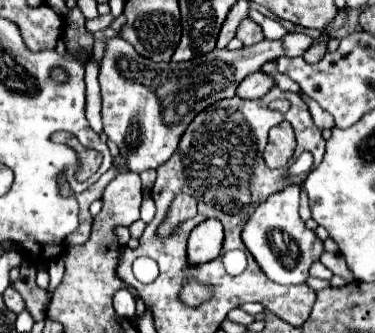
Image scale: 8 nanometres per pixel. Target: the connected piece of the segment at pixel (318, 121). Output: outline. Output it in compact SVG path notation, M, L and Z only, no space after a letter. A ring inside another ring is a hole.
M304 94L302 98L306 100L308 110L310 110L312 118L314 118L314 124L316 124L320 130L330 130L330 128L334 128L334 118L332 118L326 110L322 110L322 108L320 108L312 98L308 98L306 94Z

